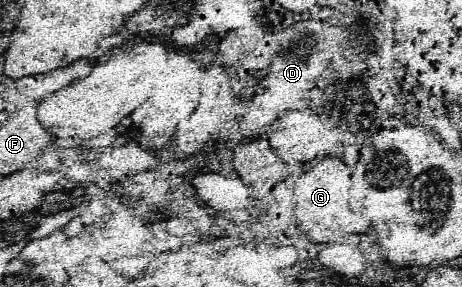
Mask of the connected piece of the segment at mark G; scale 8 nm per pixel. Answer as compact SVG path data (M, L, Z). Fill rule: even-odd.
M324 157L320 159L310 171L306 171L296 187L296 221L304 235L308 235L316 243L336 241L346 233L358 233L364 229L364 219L350 207L348 193L350 193L350 179L352 169L338 157Z

